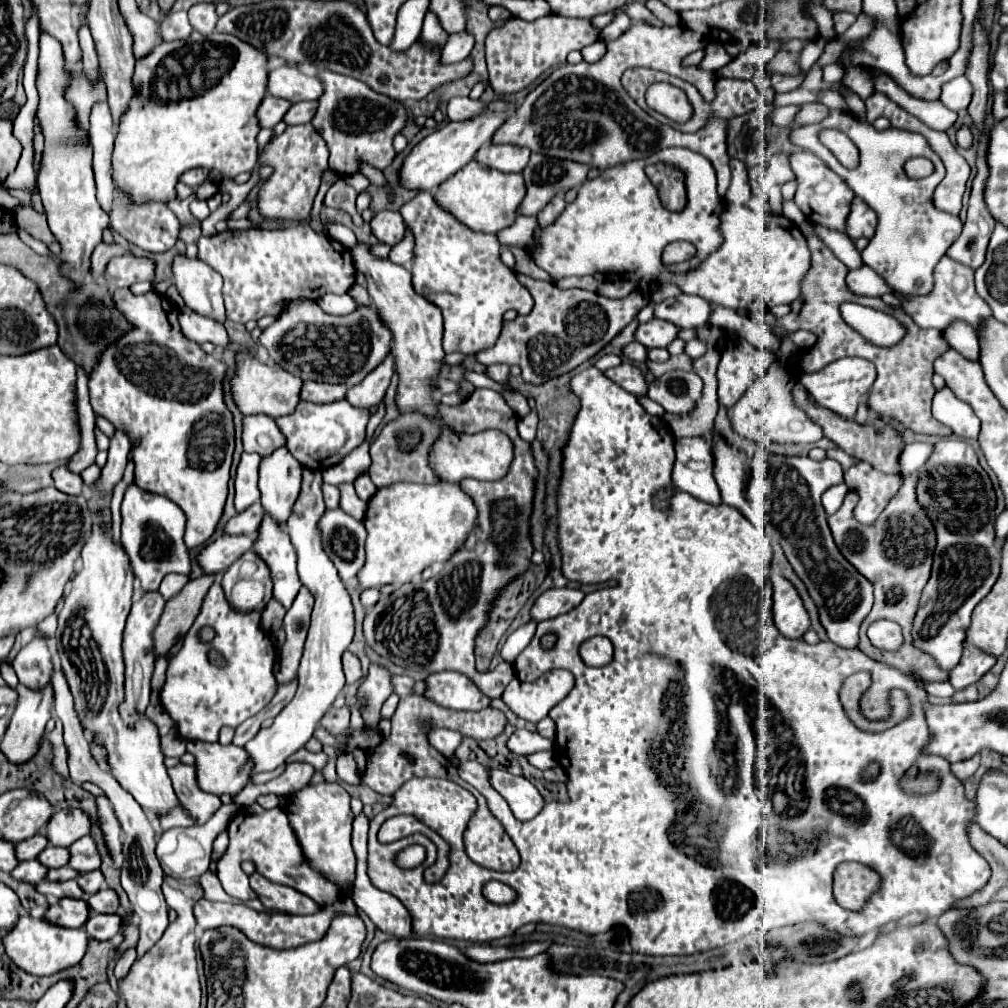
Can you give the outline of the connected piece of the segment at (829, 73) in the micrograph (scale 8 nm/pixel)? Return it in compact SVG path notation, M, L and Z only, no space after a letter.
M829 64L823 68L823 80L825 82L837 82L837 80L843 80L843 68L839 64Z

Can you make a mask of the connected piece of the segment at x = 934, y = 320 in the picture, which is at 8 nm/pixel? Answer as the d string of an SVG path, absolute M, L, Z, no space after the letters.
M943 256L935 268L935 290L927 296L915 296L909 298L907 302L903 302L903 310L915 320L917 326L921 328L937 328L937 330L945 330L949 326L949 322L953 322L955 318L967 320L973 328L977 328L979 320L991 316L991 308L987 306L987 302L975 292L975 282L973 282L973 270L971 268L963 268L963 264L955 264L955 260L951 260L949 256Z

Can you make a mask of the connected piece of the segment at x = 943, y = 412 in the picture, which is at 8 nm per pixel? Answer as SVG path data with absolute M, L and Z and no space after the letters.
M947 386L933 398L933 416L965 440L975 440L979 436L979 418L971 412L969 404L961 402Z

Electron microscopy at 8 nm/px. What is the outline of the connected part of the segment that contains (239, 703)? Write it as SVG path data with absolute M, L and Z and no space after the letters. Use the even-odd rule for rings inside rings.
M213 584L201 606L201 614L183 638L181 650L171 658L167 680L161 690L161 704L175 720L179 734L185 740L217 742L223 726L237 728L247 718L263 710L277 690L273 676L275 648L269 634L261 630L259 612L237 612L221 590L221 584ZM211 626L215 638L211 642L199 640L199 630ZM217 648L227 660L225 668L217 668L207 660L207 650ZM183 674L187 674L183 678Z

